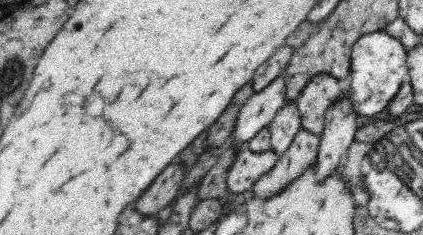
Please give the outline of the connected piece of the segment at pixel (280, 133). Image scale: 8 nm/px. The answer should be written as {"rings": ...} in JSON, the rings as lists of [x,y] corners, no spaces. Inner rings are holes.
{"rings":[[[297,101],[286,102],[268,127],[271,135],[271,151],[274,151],[278,157],[281,157],[289,149],[293,139],[295,139],[295,135],[302,128]]]}

